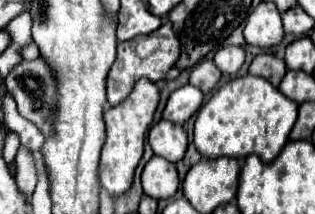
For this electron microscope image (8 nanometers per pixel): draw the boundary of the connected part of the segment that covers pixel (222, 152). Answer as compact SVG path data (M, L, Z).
M238 76L224 84L200 110L194 122L194 144L204 158L234 156L246 158L250 154L260 156L264 164L270 164L284 144L296 122L298 104L280 94L266 78Z

